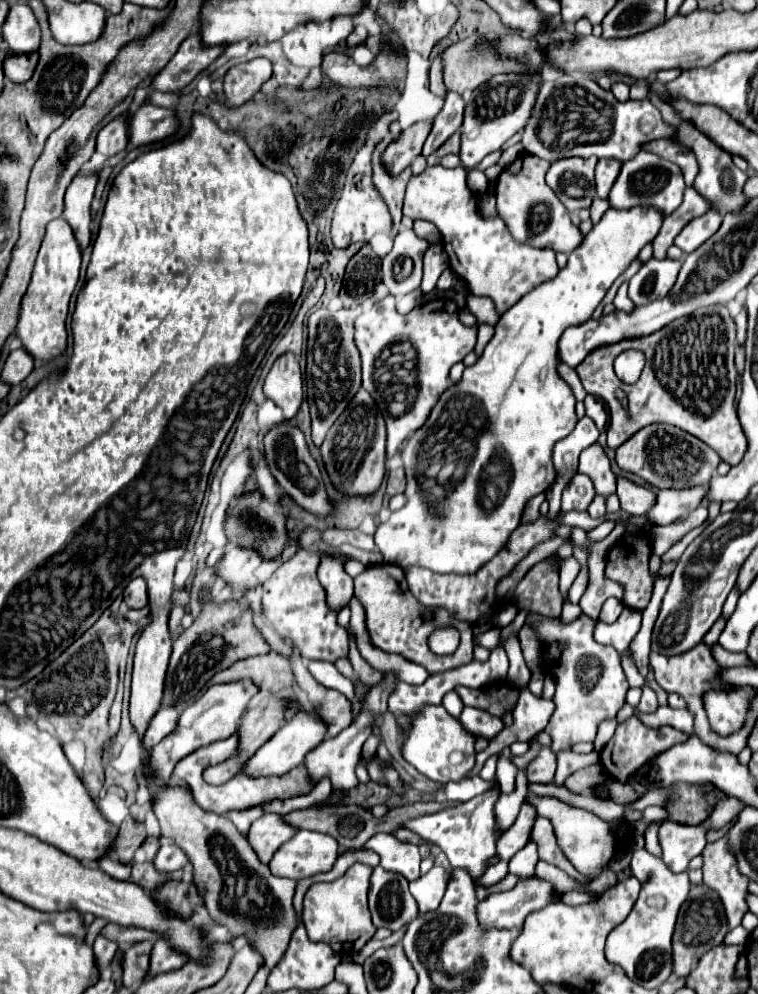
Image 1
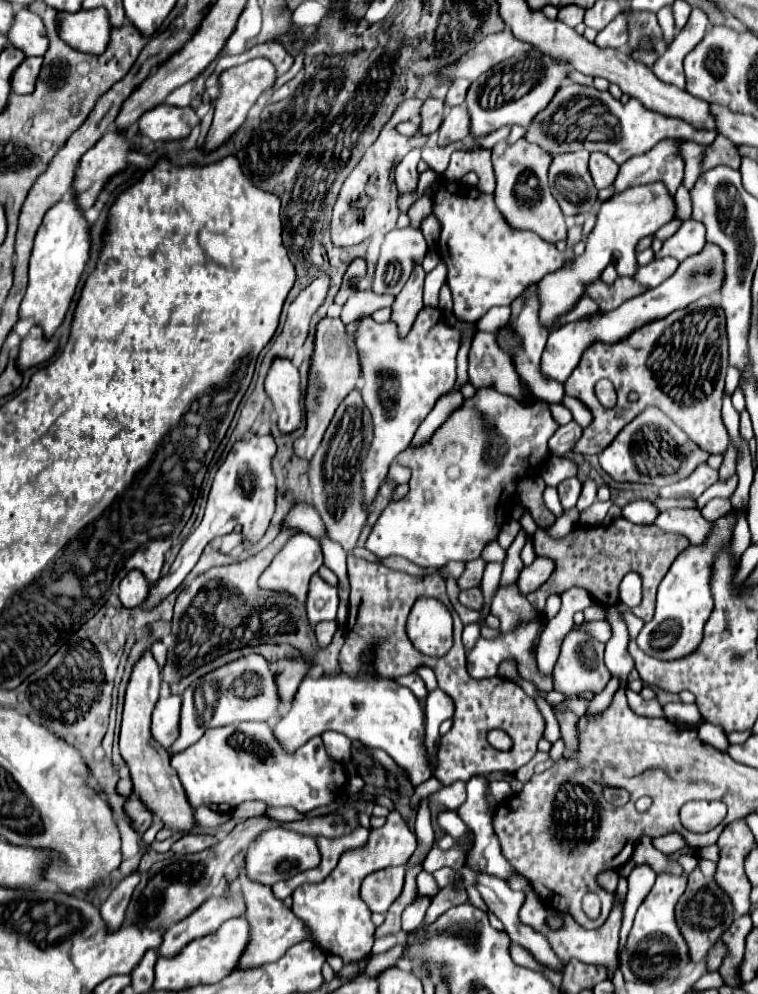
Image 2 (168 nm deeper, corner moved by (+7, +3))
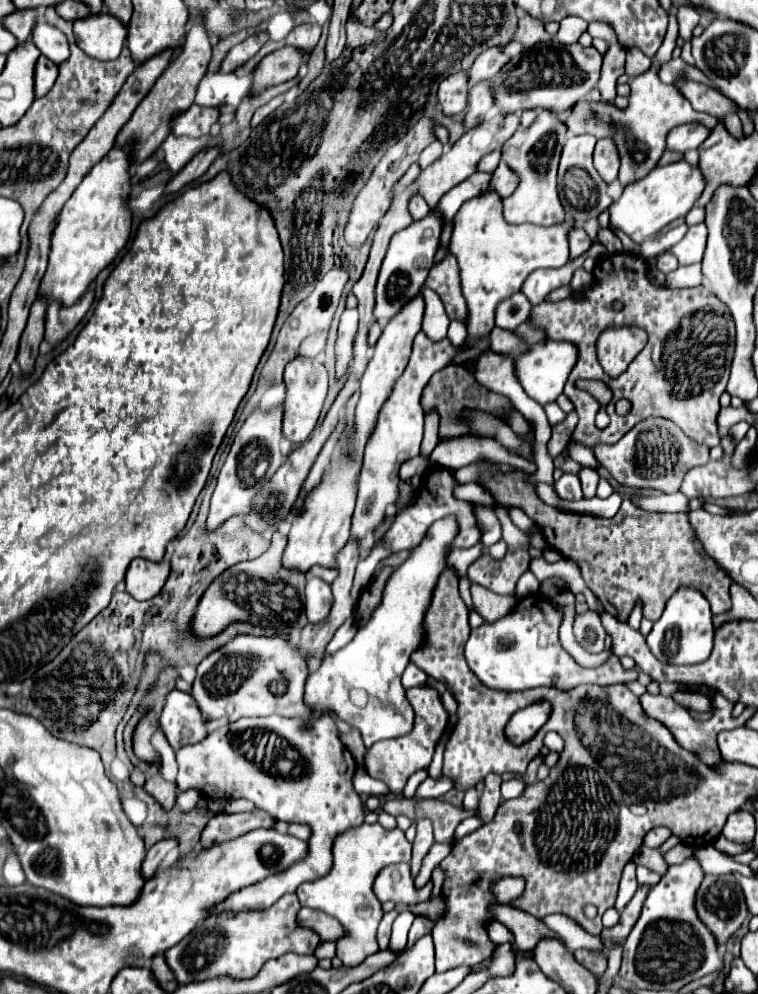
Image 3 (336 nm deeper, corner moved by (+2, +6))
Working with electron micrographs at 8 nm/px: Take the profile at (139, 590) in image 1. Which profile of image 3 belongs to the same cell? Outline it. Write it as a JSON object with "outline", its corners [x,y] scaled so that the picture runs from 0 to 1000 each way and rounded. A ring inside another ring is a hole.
{"outline":[[[178,561],[165,579],[168,598],[173,598],[178,604],[197,604],[210,598],[218,584],[223,579],[223,565],[199,565],[191,561]]]}

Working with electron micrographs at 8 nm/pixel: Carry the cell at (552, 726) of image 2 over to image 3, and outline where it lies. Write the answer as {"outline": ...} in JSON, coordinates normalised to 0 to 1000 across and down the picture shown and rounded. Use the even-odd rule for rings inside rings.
{"outline":[[[734,736],[723,737],[716,744],[716,748],[724,753],[726,756],[740,757],[744,752],[744,745]]]}

